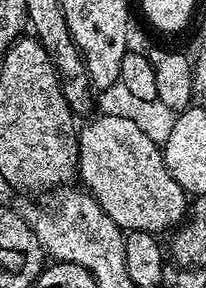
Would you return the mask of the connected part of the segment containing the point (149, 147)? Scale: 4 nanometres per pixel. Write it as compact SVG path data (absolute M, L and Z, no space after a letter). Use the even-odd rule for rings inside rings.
M120 113L93 116L88 126L79 130L79 180L92 194L102 211L114 219L118 228L125 231L146 231L157 235L163 229L172 231L188 215L189 194L170 175L164 162L163 148L132 117Z

